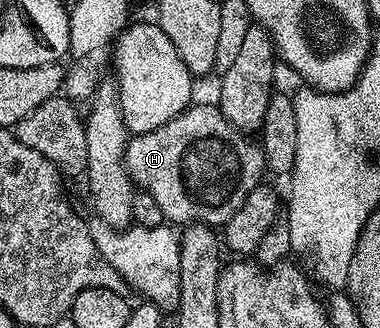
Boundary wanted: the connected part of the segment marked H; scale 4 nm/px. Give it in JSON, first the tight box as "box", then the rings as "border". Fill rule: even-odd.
{"box":[126,102,267,225],"border":[[[195,102],[193,105],[180,112],[172,121],[160,125],[160,129],[152,129],[148,133],[130,135],[126,141],[126,172],[130,174],[130,181],[135,188],[152,193],[153,199],[160,204],[160,213],[163,220],[171,224],[193,225],[194,213],[202,215],[200,209],[190,207],[186,195],[182,193],[180,187],[180,175],[178,175],[178,165],[186,161],[190,155],[194,155],[200,149],[200,137],[202,135],[222,135],[224,139],[232,141],[242,149],[244,161],[242,163],[242,181],[246,179],[248,193],[256,189],[263,182],[262,173],[267,170],[265,157],[261,146],[257,142],[251,143],[243,132],[237,129],[222,116],[222,112],[217,106],[206,103]]]}

